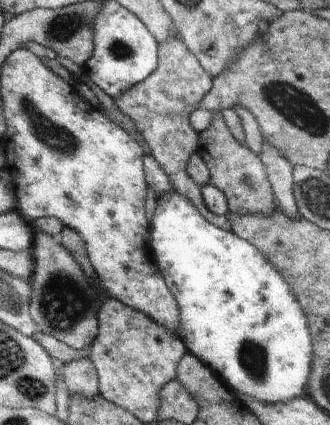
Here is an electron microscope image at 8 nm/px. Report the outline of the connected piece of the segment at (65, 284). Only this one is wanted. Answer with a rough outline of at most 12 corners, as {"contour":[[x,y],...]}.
{"contour":[[33,233],[30,317],[76,351],[93,345],[110,295]]}

